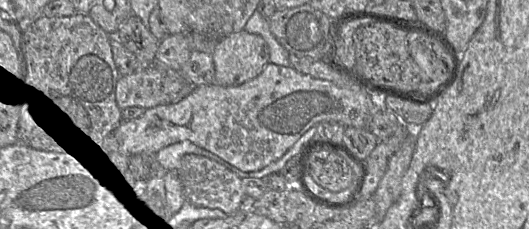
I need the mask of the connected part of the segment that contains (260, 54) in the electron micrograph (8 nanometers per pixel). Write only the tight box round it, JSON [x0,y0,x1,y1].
[212,29,269,86]

